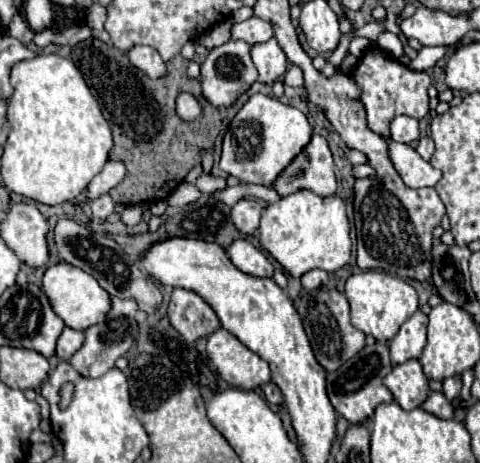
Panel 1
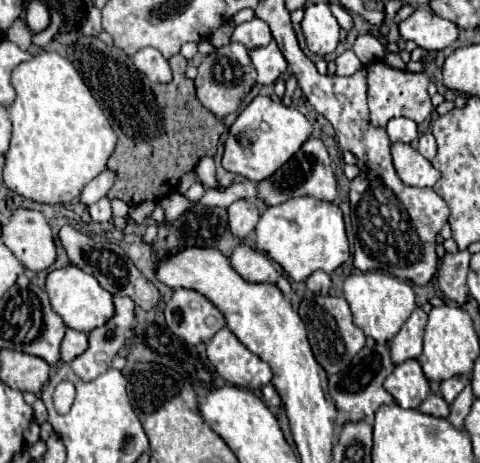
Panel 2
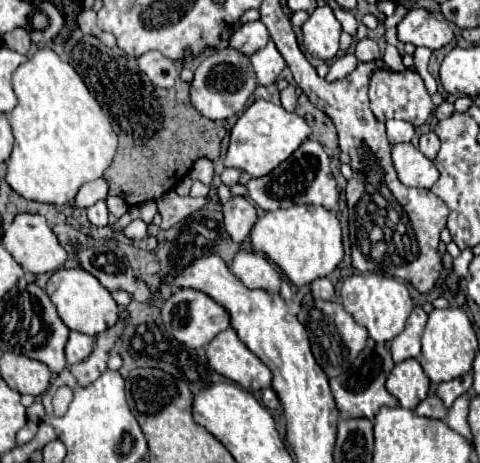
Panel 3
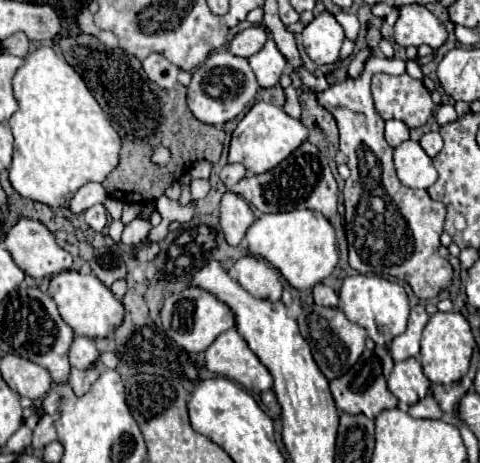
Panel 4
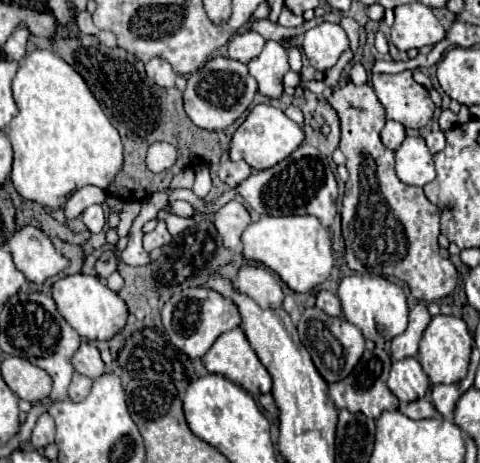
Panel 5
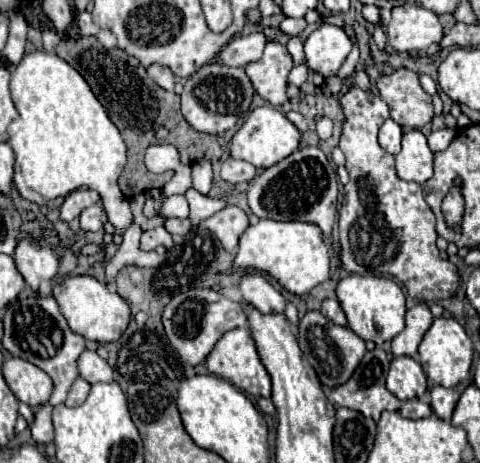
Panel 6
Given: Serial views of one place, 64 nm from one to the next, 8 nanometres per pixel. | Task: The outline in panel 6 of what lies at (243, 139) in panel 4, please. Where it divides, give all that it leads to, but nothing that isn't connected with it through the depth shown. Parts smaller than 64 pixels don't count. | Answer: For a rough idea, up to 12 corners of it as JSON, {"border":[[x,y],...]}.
{"border":[[258,106],[230,142],[232,158],[270,168],[298,148],[300,130]]}

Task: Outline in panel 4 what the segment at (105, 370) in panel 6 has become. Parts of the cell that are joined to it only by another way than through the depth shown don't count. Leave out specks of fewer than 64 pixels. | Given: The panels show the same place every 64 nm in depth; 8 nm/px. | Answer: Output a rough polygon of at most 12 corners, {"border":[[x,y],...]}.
{"border":[[74,336],[68,356],[88,368],[100,352],[92,338]]}

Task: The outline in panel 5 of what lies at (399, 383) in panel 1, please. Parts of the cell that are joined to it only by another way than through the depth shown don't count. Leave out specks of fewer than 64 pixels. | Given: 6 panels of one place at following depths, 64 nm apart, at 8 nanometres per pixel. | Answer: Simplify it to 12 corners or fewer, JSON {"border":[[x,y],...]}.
{"border":[[416,358],[392,364],[388,388],[406,406],[430,382]]}

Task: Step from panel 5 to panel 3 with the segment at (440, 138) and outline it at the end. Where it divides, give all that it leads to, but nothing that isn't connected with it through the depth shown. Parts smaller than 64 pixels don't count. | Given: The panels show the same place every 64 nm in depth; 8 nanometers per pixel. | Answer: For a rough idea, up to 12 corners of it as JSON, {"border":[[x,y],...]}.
{"border":[[434,132],[420,136],[420,152],[434,160],[440,140]]}

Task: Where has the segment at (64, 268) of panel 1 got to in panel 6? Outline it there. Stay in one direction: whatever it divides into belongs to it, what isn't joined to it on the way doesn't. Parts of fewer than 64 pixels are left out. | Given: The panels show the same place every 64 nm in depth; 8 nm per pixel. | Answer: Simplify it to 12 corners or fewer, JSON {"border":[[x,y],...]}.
{"border":[[68,276],[54,298],[72,332],[106,344],[128,304],[92,276]]}

